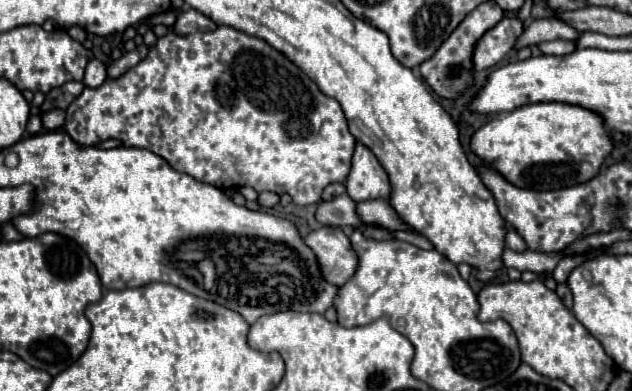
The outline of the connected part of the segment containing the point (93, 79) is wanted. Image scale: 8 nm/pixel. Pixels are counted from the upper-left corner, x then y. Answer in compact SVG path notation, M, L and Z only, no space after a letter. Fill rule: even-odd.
M92 59L92 61L88 63L88 67L86 67L84 85L96 89L96 87L100 87L100 85L106 81L106 77L108 77L108 75L106 75L106 65L104 65L102 61L98 61L98 59Z

